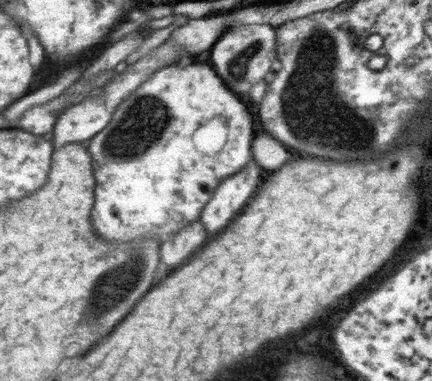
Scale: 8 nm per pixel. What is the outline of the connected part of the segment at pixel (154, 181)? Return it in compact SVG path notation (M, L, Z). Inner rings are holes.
M180 63L158 70L148 82L144 82L130 98L122 102L112 123L90 141L91 146L89 149L91 153L94 153L94 165L98 167L96 169L98 171L98 209L94 209L94 225L98 225L98 233L102 233L102 237L106 237L110 241L122 241L122 243L134 241L134 239L156 239L156 241L162 241L162 243L170 241L174 233L180 233L182 229L186 229L188 225L192 225L194 221L198 221L202 217L206 205L212 201L218 187L230 175L238 173L242 169L242 165L248 165L252 161L252 139L254 139L254 131L252 131L252 117L250 117L248 109L230 91L226 81L210 65ZM162 105L166 107L166 111L160 109Z

